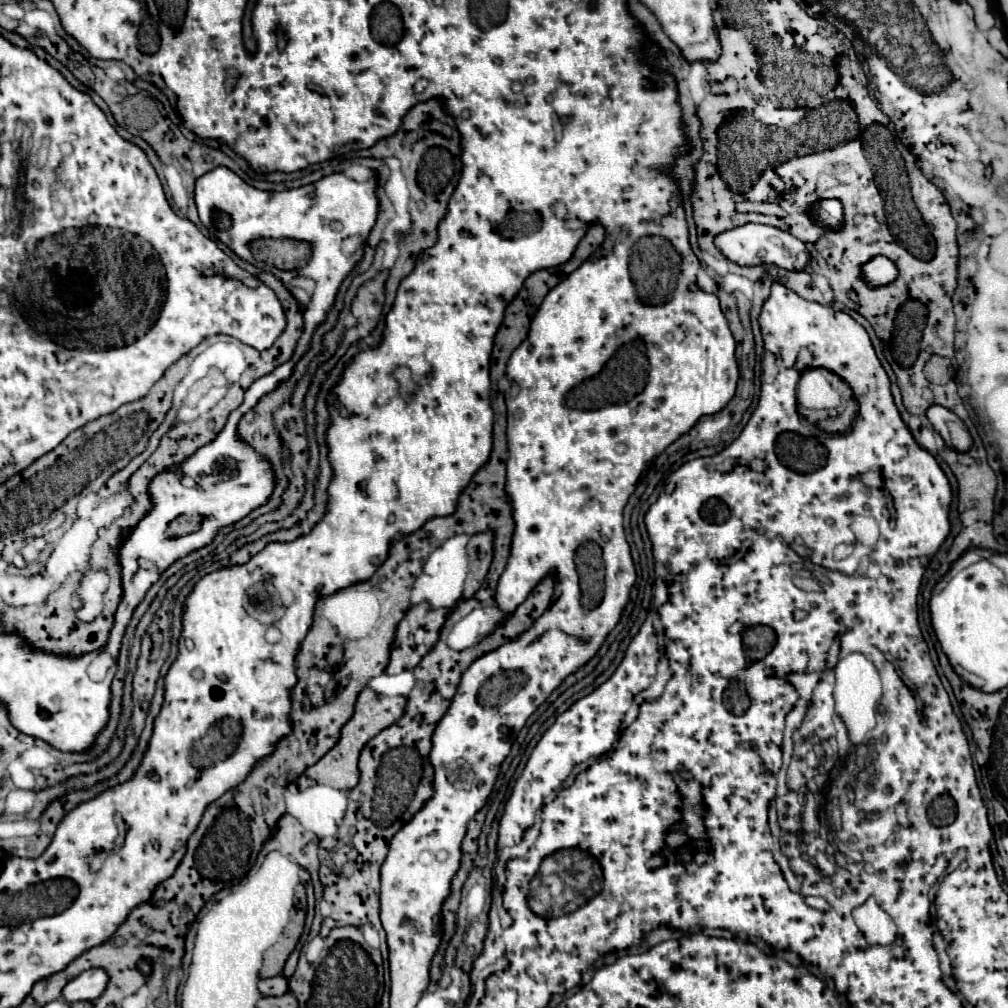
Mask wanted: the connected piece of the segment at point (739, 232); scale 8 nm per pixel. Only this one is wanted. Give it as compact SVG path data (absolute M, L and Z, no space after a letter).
M744 224L732 230L720 233L714 239L715 246L730 260L740 266L756 266L756 264L776 264L786 270L794 270L794 260L798 252L805 251L805 245L792 234L778 230L766 224Z

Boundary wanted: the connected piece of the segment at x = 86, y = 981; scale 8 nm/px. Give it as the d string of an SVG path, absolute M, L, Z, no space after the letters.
M92 968L68 982L68 986L62 990L62 998L70 1002L78 1000L94 1000L98 998L108 986L108 974L104 968Z

